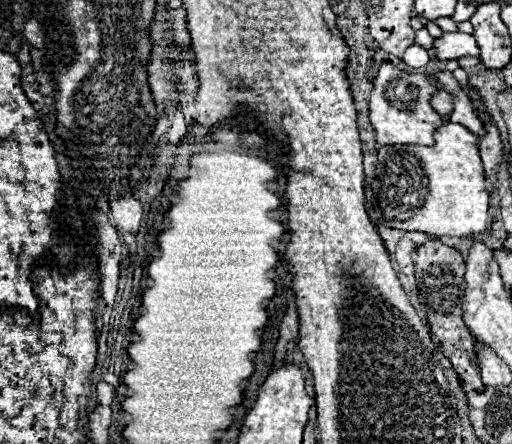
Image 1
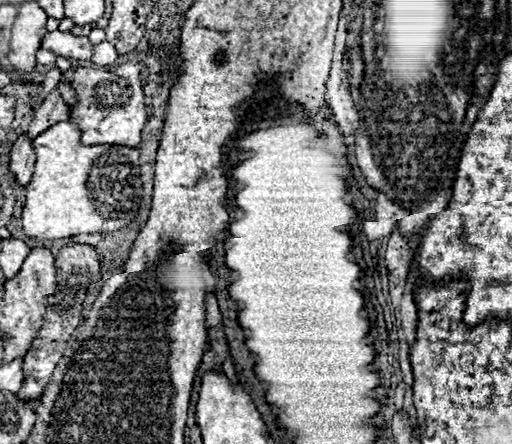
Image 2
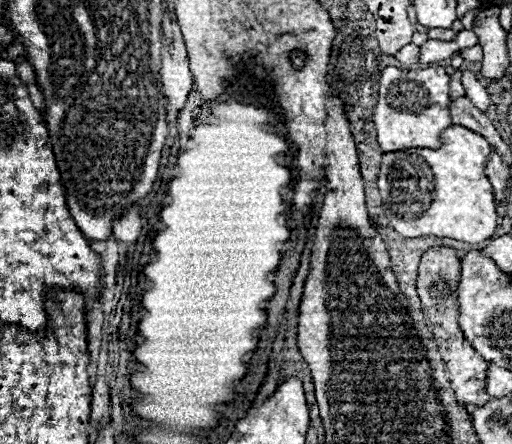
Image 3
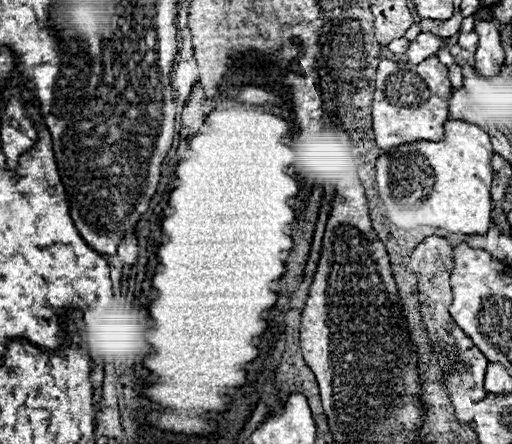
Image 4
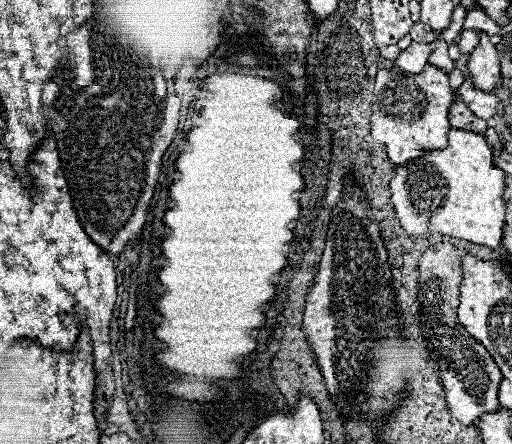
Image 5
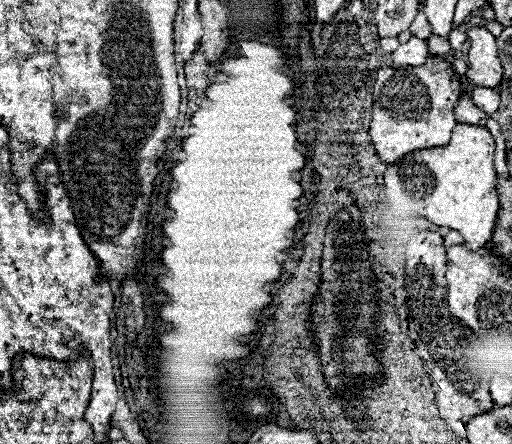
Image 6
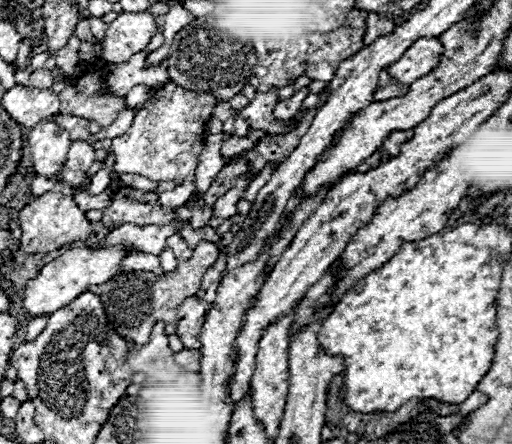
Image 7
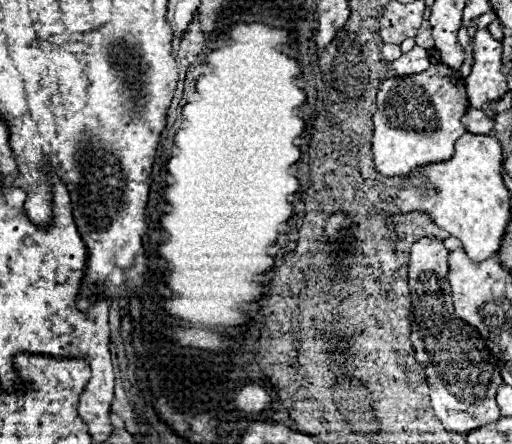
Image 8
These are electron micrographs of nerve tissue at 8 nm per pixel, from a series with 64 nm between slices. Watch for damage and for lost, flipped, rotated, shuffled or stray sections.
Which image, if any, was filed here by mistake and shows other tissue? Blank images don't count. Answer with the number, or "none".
7

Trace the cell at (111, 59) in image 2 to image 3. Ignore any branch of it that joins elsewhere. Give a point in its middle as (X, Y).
(409, 55)

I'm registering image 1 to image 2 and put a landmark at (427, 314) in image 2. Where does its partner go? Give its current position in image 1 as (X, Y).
(77, 313)

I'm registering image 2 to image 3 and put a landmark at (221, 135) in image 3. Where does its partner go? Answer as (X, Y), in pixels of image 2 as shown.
(297, 134)

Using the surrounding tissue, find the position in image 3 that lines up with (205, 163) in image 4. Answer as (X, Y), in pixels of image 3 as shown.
(201, 154)

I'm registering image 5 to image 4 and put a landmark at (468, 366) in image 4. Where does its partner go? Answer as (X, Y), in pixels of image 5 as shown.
(479, 376)

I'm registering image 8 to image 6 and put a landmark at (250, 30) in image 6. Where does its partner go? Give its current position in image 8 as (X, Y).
(254, 38)

